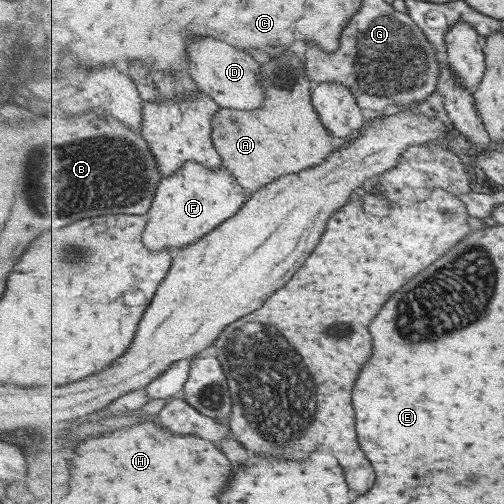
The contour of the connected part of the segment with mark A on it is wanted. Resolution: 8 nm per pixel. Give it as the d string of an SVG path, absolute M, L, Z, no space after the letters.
M293 50L273 56L267 66L263 64L263 72L263 108L255 112L220 108L213 124L213 140L223 158L223 168L237 176L237 182L245 188L245 192L249 192L249 196L285 174L297 174L323 164L339 142L317 114L312 96L314 83L308 74L305 76L305 66Z

